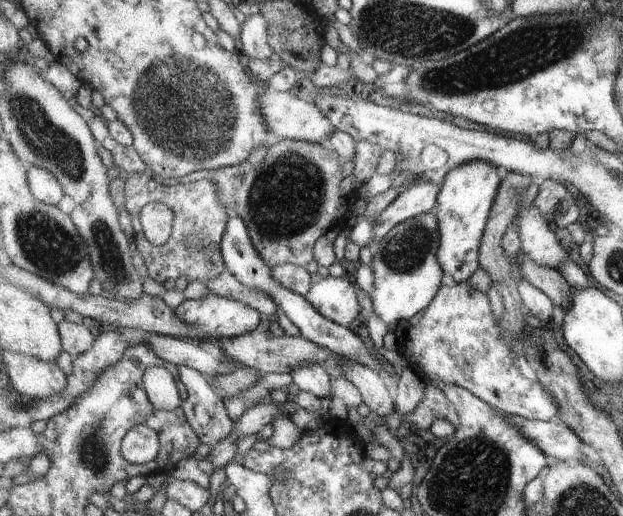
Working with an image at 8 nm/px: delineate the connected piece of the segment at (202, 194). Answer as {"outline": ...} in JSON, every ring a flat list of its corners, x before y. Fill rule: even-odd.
{"outline":[[132,172,125,181,125,193,127,212,133,221,134,241,136,250,142,256,147,267,149,277,153,281,158,281,160,284,164,281,176,281,178,277,186,277,188,281,201,281,218,277,222,273,227,272,227,268,221,251,221,244,224,240,229,220,232,218,230,210,226,208,219,199,217,185,212,180,198,180,197,182,188,182,168,187,162,185,161,182,155,179,154,176,146,172],[151,202,163,202,175,214,175,223,173,224,173,235,170,240,162,246,153,245,146,237,141,226,141,210]]}

